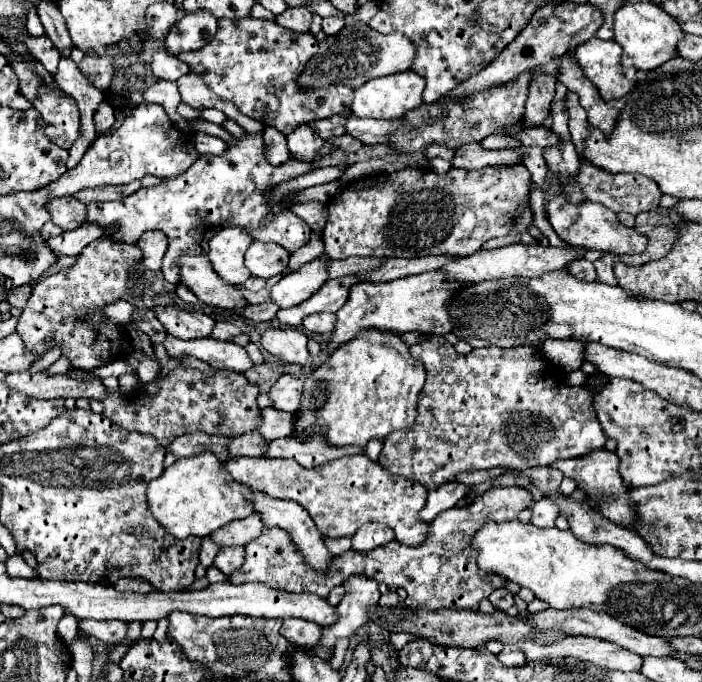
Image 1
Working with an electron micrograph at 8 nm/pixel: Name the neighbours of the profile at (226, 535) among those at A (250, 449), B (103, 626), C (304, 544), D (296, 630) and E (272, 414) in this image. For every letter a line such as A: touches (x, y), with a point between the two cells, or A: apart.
A: apart
B: apart
C: touches (260, 518)
D: apart
E: apart

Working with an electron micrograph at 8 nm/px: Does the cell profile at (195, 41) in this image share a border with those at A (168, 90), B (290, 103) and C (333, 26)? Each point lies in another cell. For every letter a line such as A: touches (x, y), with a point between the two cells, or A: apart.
A: apart
B: touches (205, 44)
C: apart

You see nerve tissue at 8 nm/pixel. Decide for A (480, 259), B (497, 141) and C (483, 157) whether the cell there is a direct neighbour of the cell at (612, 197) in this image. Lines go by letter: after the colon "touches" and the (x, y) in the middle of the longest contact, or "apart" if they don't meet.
A: apart
B: apart
C: apart

